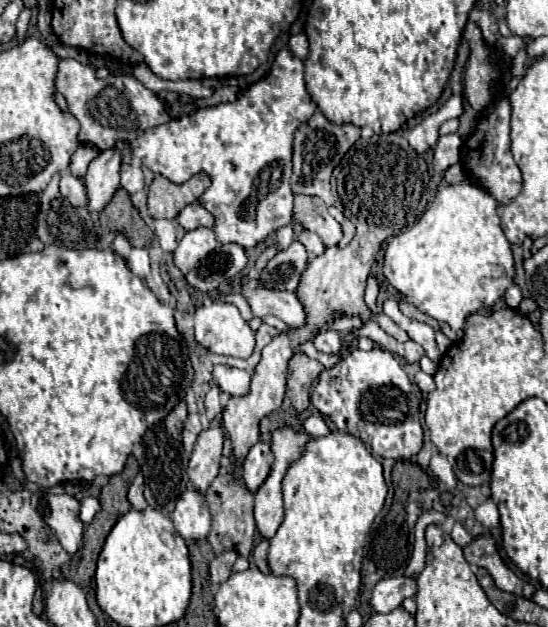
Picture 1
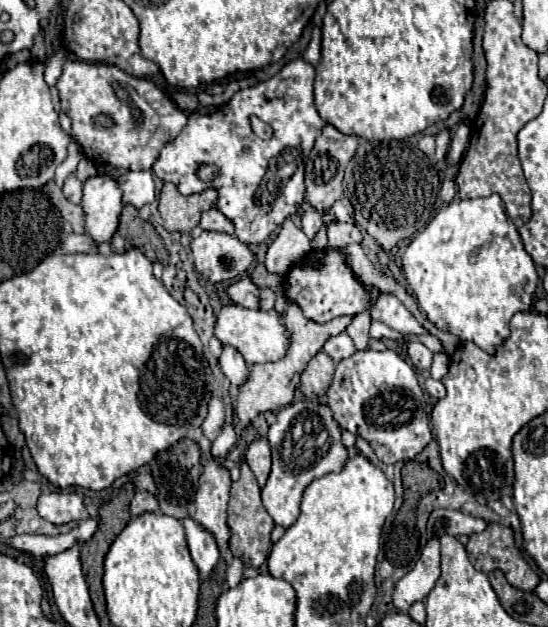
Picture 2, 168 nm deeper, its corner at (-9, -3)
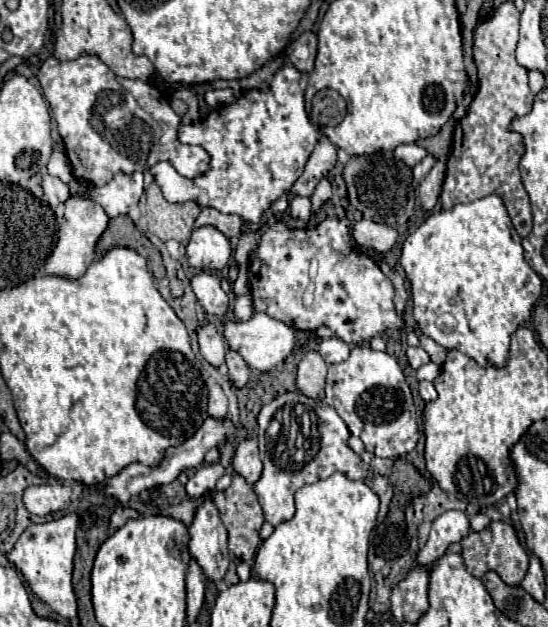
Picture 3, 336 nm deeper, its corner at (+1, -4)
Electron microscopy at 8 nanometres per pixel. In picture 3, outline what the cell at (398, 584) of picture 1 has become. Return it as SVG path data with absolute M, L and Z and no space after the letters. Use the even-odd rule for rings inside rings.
M445 511L433 521L425 549L417 555L417 563L431 565L435 559L445 555L451 543L461 541L471 533L469 515L463 511Z

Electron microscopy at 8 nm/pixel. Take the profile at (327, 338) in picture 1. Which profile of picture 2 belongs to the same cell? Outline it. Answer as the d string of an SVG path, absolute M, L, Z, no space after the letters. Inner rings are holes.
M343 332L339 336L333 336L325 342L323 346L323 352L329 354L335 362L343 360L343 358L349 358L353 352L355 352L355 346L353 346L353 340Z

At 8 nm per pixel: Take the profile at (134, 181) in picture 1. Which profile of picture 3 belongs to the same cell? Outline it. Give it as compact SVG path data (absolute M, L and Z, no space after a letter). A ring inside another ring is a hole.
M143 173L129 175L117 175L111 183L103 187L95 187L89 193L89 199L99 203L107 217L113 219L117 215L125 215L129 205L137 205L139 197L143 195Z

